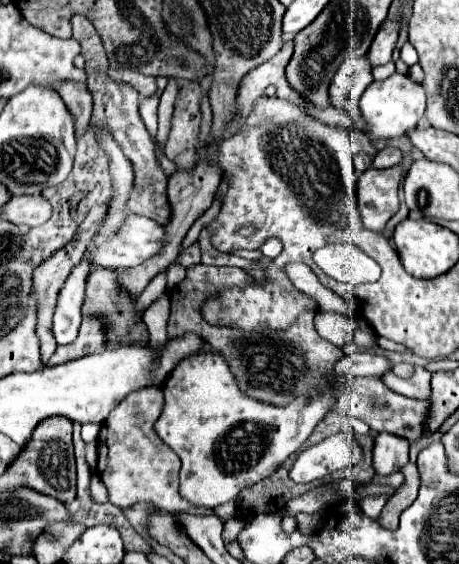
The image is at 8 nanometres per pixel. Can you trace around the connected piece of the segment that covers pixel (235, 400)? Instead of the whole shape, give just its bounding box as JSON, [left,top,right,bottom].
[155,351,333,509]

